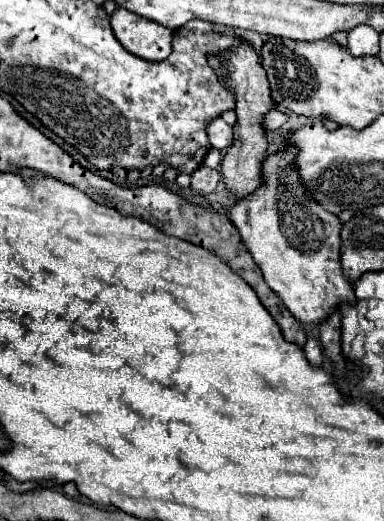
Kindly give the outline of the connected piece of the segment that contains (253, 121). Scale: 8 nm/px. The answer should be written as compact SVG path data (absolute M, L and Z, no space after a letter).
M244 41L240 47L214 55L210 57L210 65L214 67L216 75L220 77L220 81L230 87L232 91L236 91L236 113L238 113L238 121L234 125L234 147L230 147L222 159L222 175L224 175L224 183L226 189L236 197L236 199L244 199L248 195L252 195L260 185L262 185L262 163L266 159L266 151L268 151L268 141L266 141L266 131L262 127L264 117L270 109L276 107L274 99L270 97L270 83L266 79L266 73L262 69L262 65L258 63L258 55L252 49L252 45L248 41Z

